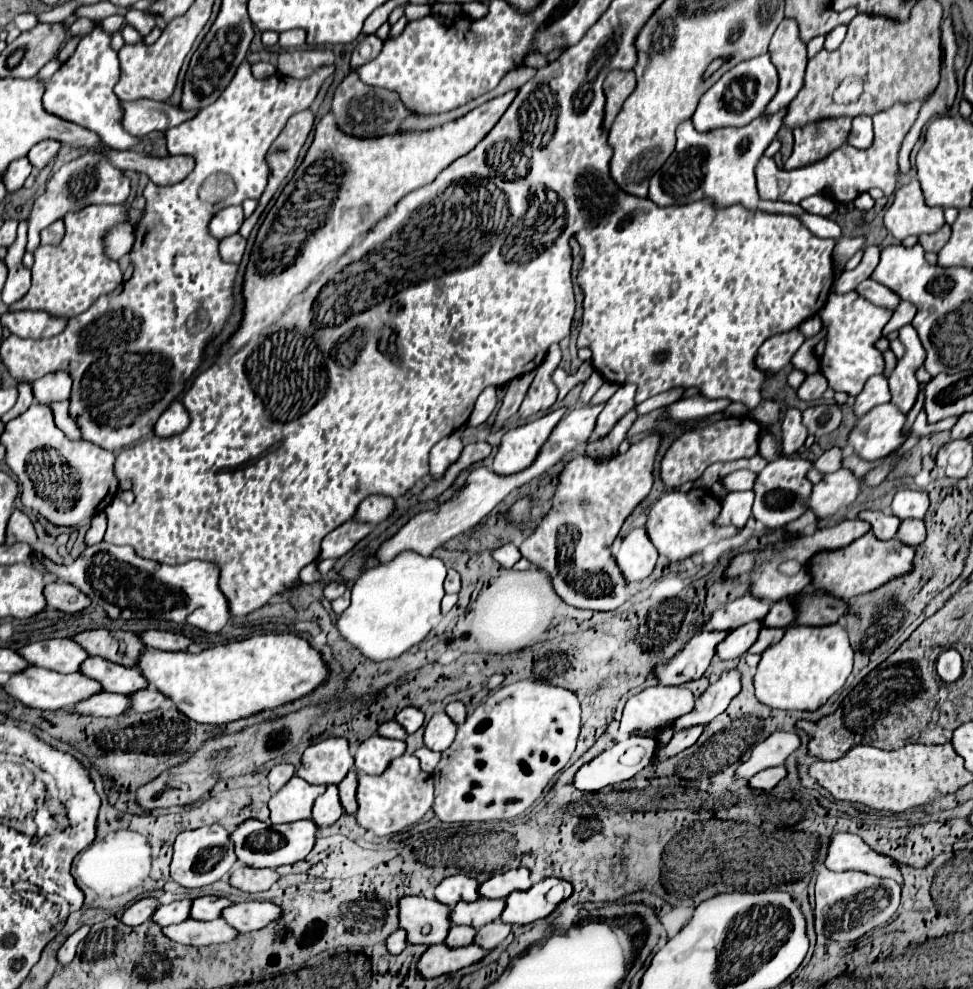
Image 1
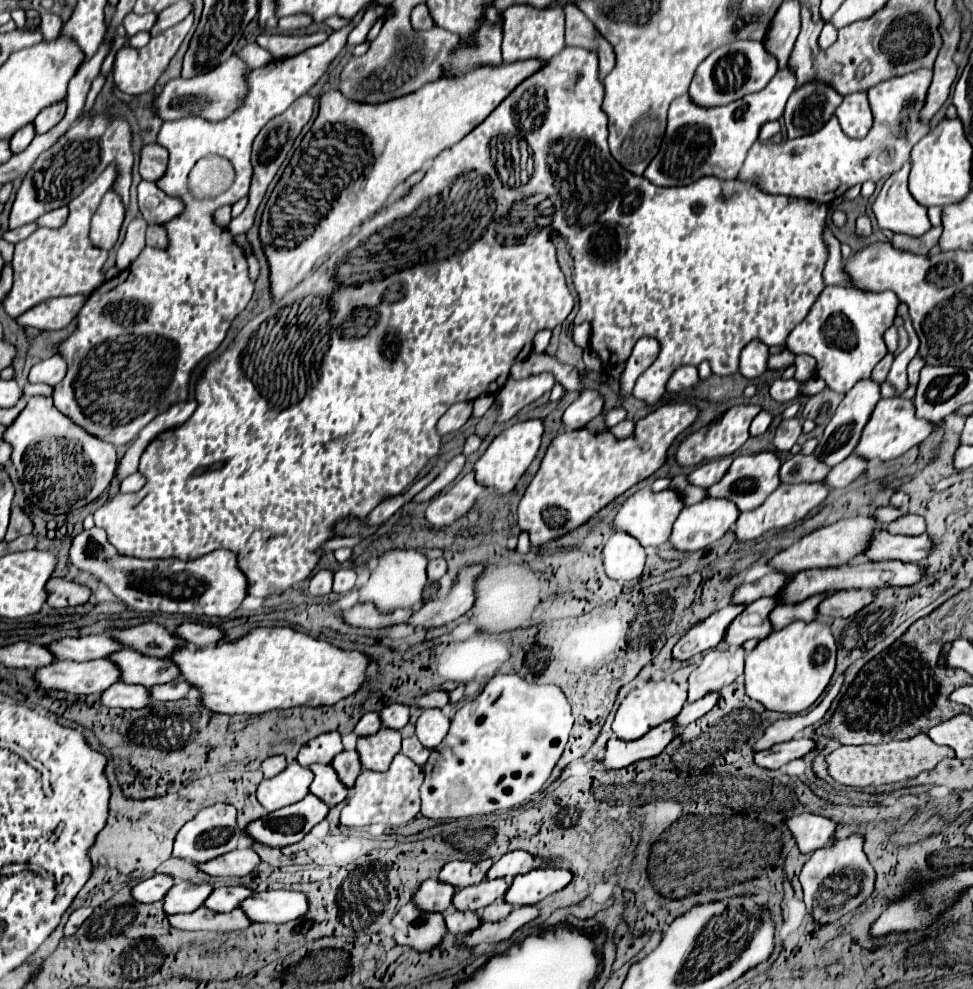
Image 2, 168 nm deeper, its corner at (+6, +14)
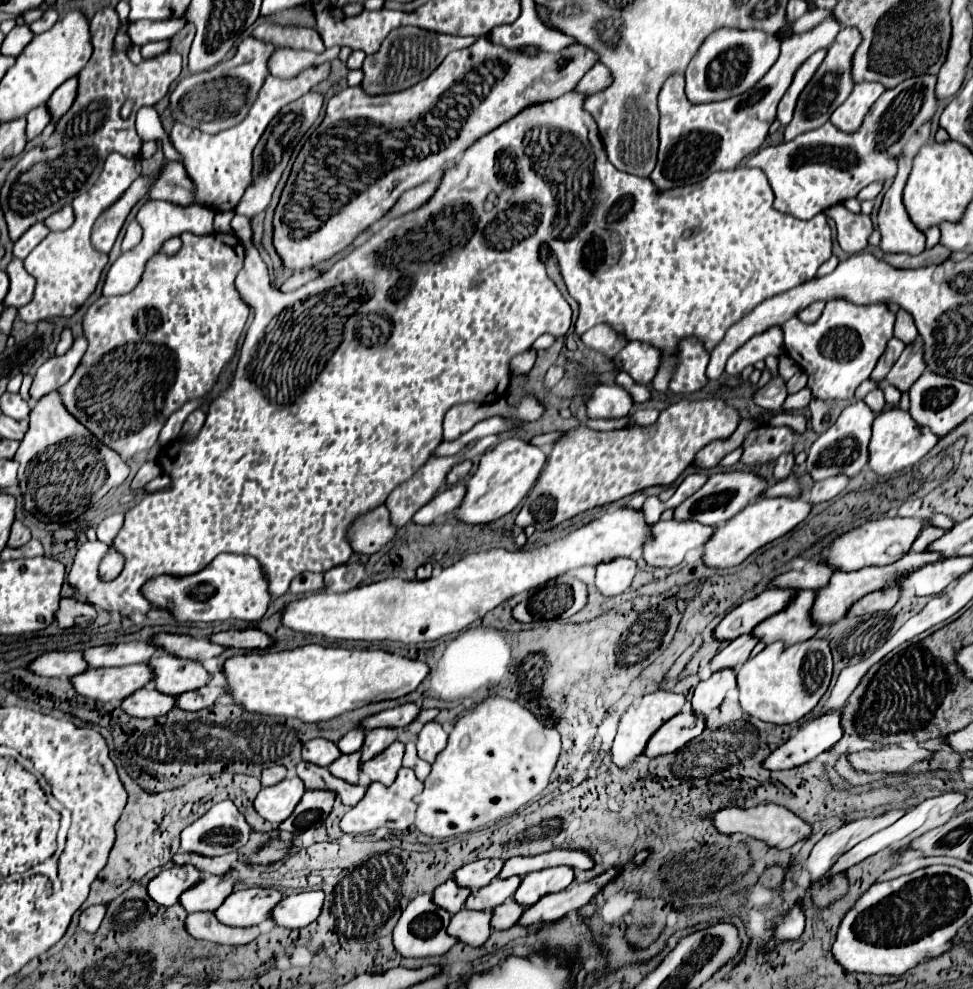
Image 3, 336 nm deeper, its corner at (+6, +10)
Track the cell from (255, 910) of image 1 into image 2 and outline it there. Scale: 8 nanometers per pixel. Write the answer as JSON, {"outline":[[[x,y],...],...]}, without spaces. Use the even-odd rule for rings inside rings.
{"outline":[[[264,891],[248,897],[242,911],[258,923],[288,923],[308,913],[308,899],[300,891]]]}

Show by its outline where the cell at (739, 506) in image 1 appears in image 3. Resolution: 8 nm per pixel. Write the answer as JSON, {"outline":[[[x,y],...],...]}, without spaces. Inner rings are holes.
{"outline":[[[676,519],[658,521],[652,529],[654,539],[644,545],[644,559],[648,565],[654,565],[654,567],[676,567],[684,561],[688,551],[702,549],[714,531],[716,531],[716,525],[700,525],[696,521],[676,521]]]}

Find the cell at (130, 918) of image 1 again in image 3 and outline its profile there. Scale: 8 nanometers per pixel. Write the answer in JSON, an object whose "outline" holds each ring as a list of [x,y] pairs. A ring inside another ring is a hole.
{"outline":[[[176,865],[172,869],[164,869],[148,883],[148,895],[158,905],[170,907],[178,903],[178,897],[192,887],[200,877],[200,871],[192,865]]]}

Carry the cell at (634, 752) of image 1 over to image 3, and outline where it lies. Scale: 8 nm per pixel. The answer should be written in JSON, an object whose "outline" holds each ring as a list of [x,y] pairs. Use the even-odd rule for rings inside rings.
{"outline":[[[692,711],[678,713],[664,725],[664,729],[656,731],[656,737],[648,741],[648,749],[644,749],[644,757],[658,757],[666,753],[674,753],[680,747],[684,747],[688,741],[698,737],[704,731],[704,719],[700,715],[694,715]]]}

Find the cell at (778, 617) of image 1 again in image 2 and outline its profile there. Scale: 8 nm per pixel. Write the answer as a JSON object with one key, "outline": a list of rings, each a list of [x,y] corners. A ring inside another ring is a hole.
{"outline":[[[858,561],[852,565],[842,567],[830,567],[830,569],[810,569],[796,573],[784,591],[780,591],[782,603],[800,603],[816,593],[828,593],[828,591],[840,591],[840,589],[880,589],[880,587],[910,587],[920,583],[924,577],[924,567],[920,563],[904,563],[904,561]]]}

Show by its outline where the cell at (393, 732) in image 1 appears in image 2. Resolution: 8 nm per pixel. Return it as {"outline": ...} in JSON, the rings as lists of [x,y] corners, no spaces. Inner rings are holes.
{"outline":[[[366,713],[358,721],[358,725],[354,727],[354,733],[358,737],[366,737],[366,735],[374,735],[378,729],[380,729],[380,717],[378,717],[378,713]]]}

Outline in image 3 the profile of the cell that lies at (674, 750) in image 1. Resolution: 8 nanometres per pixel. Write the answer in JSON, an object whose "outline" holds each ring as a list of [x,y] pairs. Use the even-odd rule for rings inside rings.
{"outline":[[[722,669],[712,677],[698,683],[692,697],[692,713],[706,715],[712,709],[718,709],[726,693],[736,687],[736,673],[732,669]]]}

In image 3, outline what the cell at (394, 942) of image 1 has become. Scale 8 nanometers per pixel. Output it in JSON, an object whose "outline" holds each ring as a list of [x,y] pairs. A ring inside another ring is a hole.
{"outline":[[[418,895],[400,915],[394,927],[394,947],[402,957],[434,957],[444,955],[456,939],[446,933],[450,915],[432,903],[430,895]]]}

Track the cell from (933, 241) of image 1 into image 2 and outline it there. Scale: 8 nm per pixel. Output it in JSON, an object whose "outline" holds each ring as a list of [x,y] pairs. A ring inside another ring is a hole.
{"outline":[[[932,227],[924,237],[900,237],[900,235],[894,235],[890,239],[890,243],[892,243],[892,247],[914,253],[914,255],[928,255],[928,251],[938,243],[940,233],[942,233],[942,227]]]}

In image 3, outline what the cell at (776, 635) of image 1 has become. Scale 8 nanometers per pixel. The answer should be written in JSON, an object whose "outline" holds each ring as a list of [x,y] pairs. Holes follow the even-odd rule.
{"outline":[[[906,553],[900,561],[892,563],[892,565],[886,565],[886,567],[864,567],[864,569],[858,569],[858,571],[850,571],[850,573],[844,573],[844,571],[836,571],[832,577],[830,577],[830,583],[824,587],[824,589],[818,589],[816,593],[816,601],[812,605],[812,619],[816,621],[816,625],[820,627],[828,627],[832,623],[836,623],[838,619],[842,619],[846,615],[846,611],[850,609],[850,605],[854,601],[858,601],[860,597],[872,593],[872,591],[878,591],[878,589],[884,589],[888,585],[892,585],[892,581],[896,581],[898,577],[926,565],[926,563],[932,563],[940,559],[938,553]]]}

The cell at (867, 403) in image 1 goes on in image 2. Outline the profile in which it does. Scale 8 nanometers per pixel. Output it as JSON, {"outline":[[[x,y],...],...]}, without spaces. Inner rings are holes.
{"outline":[[[864,379],[864,381],[858,381],[854,385],[854,389],[850,389],[846,393],[846,397],[842,399],[842,403],[838,405],[834,417],[830,419],[830,423],[826,425],[824,429],[824,435],[820,437],[818,441],[818,447],[814,449],[814,455],[826,463],[828,467],[834,467],[838,463],[842,463],[846,457],[850,457],[860,441],[860,435],[862,435],[862,429],[864,425],[868,423],[870,415],[872,415],[872,409],[876,407],[876,403],[880,401],[880,385],[874,383],[872,379]]]}

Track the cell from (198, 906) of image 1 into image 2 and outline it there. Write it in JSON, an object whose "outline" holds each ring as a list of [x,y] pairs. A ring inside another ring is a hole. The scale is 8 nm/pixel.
{"outline":[[[244,885],[218,887],[218,889],[212,891],[212,897],[208,897],[208,901],[204,905],[212,911],[218,911],[218,913],[230,913],[230,911],[238,909],[240,903],[244,899],[248,899],[250,895],[252,895],[252,891]]]}

